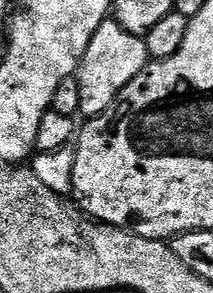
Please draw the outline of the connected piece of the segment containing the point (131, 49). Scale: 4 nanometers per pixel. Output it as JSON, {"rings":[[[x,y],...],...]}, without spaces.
{"rings":[[[105,20],[94,32],[94,40],[86,48],[86,52],[80,61],[80,67],[77,68],[75,78],[78,80],[80,90],[80,114],[83,115],[88,110],[96,110],[100,114],[106,112],[114,104],[114,100],[142,72],[149,64],[148,49],[143,38],[134,36],[122,28],[115,20]]]}

